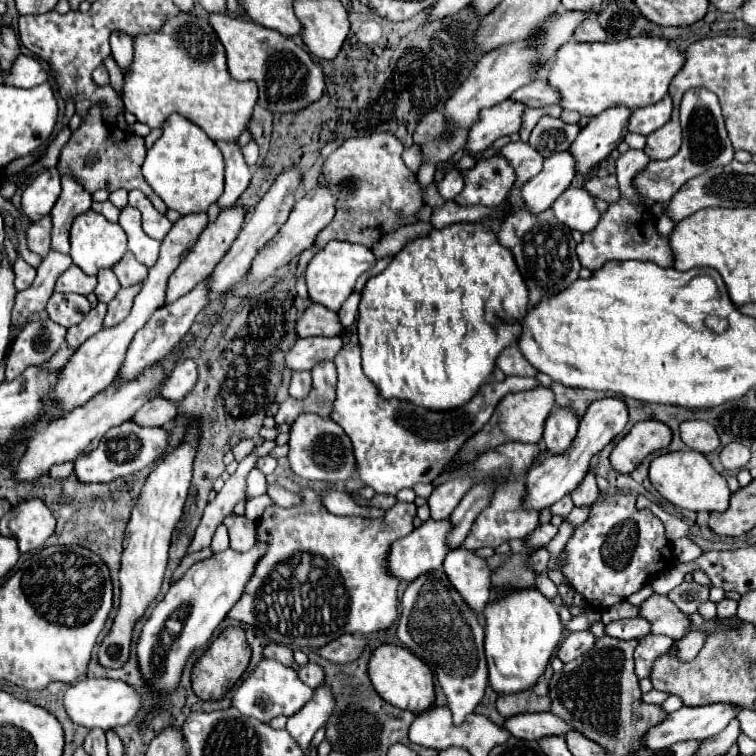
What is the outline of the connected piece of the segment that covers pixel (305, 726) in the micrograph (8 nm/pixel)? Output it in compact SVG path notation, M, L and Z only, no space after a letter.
M323 683L313 691L311 701L307 701L307 705L299 709L299 713L289 717L287 731L299 741L303 749L307 749L317 729L327 725L333 709L335 709L335 695L331 693L331 687Z

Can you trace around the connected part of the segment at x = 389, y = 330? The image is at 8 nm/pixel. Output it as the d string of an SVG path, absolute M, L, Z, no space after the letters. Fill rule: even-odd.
M453 223L453 225L447 225L443 229L433 229L433 231L429 231L429 235L409 241L391 259L387 269L381 271L379 275L371 277L365 283L363 291L361 291L357 329L359 329L359 345L361 345L361 351L363 351L363 371L379 387L379 393L381 393L383 399L389 399L389 397L409 399L411 403L427 407L427 409L455 409L455 407L461 407L467 401L471 401L475 391L479 391L479 387L483 383L487 383L487 379L491 379L497 355L507 345L511 345L515 341L515 337L519 337L517 319L527 313L527 305L529 305L527 285L525 285L517 265L515 265L513 253L507 247L499 245L495 229L491 229L489 223Z

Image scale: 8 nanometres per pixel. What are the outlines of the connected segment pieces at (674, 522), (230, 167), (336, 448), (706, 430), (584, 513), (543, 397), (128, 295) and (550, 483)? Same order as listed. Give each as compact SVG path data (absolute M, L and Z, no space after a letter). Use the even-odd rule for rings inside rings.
M639 495L639 505L643 505L643 507L649 507L661 521L663 521L663 525L665 525L665 531L667 531L667 539L673 543L675 539L681 539L681 537L687 537L689 535L689 527L687 527L687 523L685 521L681 521L679 517L675 517L675 515L669 515L667 511L663 511L659 505L655 505L655 503L651 503L649 499L645 499L643 495Z
M217 141L217 147L225 157L225 191L217 203L225 209L231 207L239 199L239 195L247 189L251 181L251 169L243 159L237 141Z
M301 413L291 425L289 439L289 463L291 469L309 481L325 481L335 485L347 481L355 471L355 455L351 439L347 433L329 417L319 417L317 413Z
M707 421L681 423L681 439L689 449L695 449L699 453L711 453L721 445L717 431Z
M575 507L575 509L565 517L565 521L567 521L569 525L573 525L573 527L579 527L587 517L589 517L589 507Z
M535 387L529 391L519 391L519 393L509 393L503 397L503 401L499 401L491 421L475 435L471 437L463 449L457 455L457 461L461 463L469 463L473 461L473 457L479 451L491 449L495 445L501 445L505 441L523 441L523 443L539 443L543 437L543 425L547 415L551 413L551 409L555 407L555 397L553 391L547 387Z
M143 283L139 285L131 285L131 287L123 287L119 289L119 293L115 295L115 299L107 305L107 317L105 317L105 327L115 327L119 325L131 311L133 299L139 293L139 289L143 287Z
M605 397L601 401L591 403L591 407L587 409L587 413L583 415L583 419L579 423L579 433L577 433L575 441L571 443L571 447L567 449L567 453L561 453L561 455L549 453L549 455L545 455L543 461L539 461L539 465L535 465L529 471L525 507L541 511L541 509L557 503L561 497L569 495L591 469L591 459L595 455L599 455L603 451L603 447L625 429L625 425L627 425L627 405L621 399Z

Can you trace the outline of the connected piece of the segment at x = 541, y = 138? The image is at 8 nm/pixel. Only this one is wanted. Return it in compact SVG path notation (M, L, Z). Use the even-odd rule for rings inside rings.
M545 115L531 131L529 143L543 157L551 157L553 153L567 151L577 135L579 135L579 125L567 125L561 119Z

